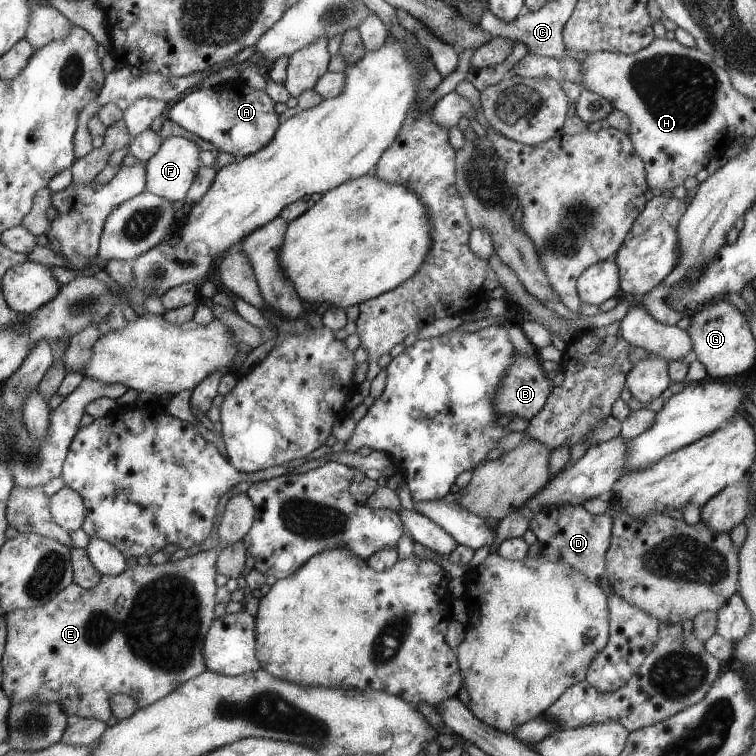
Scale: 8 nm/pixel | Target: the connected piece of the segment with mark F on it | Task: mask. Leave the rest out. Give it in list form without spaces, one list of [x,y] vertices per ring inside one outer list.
[[[171,136],[164,139],[159,152],[154,154],[150,160],[147,161],[147,190],[166,198],[171,202],[184,201],[186,192],[191,189],[192,182],[195,181],[199,173],[200,162],[200,146],[194,141],[188,140],[183,136]]]

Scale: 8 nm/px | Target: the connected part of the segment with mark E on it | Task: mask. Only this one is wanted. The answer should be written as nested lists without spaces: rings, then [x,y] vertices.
[[[232,486],[232,490],[236,493],[230,497],[228,504],[222,515],[222,522],[220,528],[218,528],[218,535],[220,536],[220,542],[212,548],[212,550],[206,550],[190,555],[184,558],[184,560],[178,560],[178,562],[164,562],[164,564],[154,565],[152,563],[142,564],[137,563],[132,568],[126,568],[125,572],[122,572],[120,576],[102,576],[102,580],[98,582],[97,586],[92,589],[84,589],[78,586],[74,582],[67,587],[58,597],[55,597],[47,605],[36,606],[30,608],[30,610],[19,609],[14,610],[8,614],[5,614],[5,618],[9,624],[9,642],[7,646],[7,652],[4,660],[1,661],[5,670],[5,676],[3,680],[3,688],[10,694],[13,702],[25,702],[28,700],[44,700],[44,702],[60,702],[60,706],[64,706],[64,710],[68,712],[70,720],[76,718],[94,718],[107,722],[110,719],[111,698],[116,694],[122,694],[130,696],[138,709],[148,707],[149,705],[155,705],[157,701],[160,701],[163,697],[167,697],[175,689],[187,681],[191,681],[194,678],[199,677],[206,671],[207,658],[205,656],[205,649],[207,648],[208,634],[211,632],[212,622],[214,622],[214,604],[216,604],[216,584],[214,584],[214,576],[216,576],[216,568],[218,567],[220,550],[226,548],[228,544],[234,544],[238,540],[242,541],[242,538],[246,536],[246,532],[252,527],[254,519],[254,504],[252,500],[247,496],[247,493],[237,492],[235,486]]]

